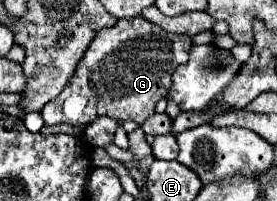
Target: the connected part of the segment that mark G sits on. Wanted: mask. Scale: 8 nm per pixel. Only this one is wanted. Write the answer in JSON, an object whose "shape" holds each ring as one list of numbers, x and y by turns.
{"shape":[[133,16,117,20,115,26,103,28,95,34,67,88,41,110,45,126,85,126,99,116,109,116,117,122,145,122,155,114,155,104,167,94,177,66,189,60,191,46,189,36,163,32,163,28,145,18]]}

